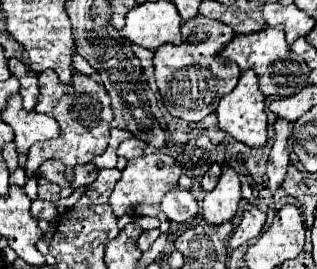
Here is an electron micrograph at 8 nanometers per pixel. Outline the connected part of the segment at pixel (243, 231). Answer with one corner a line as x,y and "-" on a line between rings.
246,204
242,210
242,220
230,234
230,248
238,248
250,240
254,240
266,222
266,214
256,206

